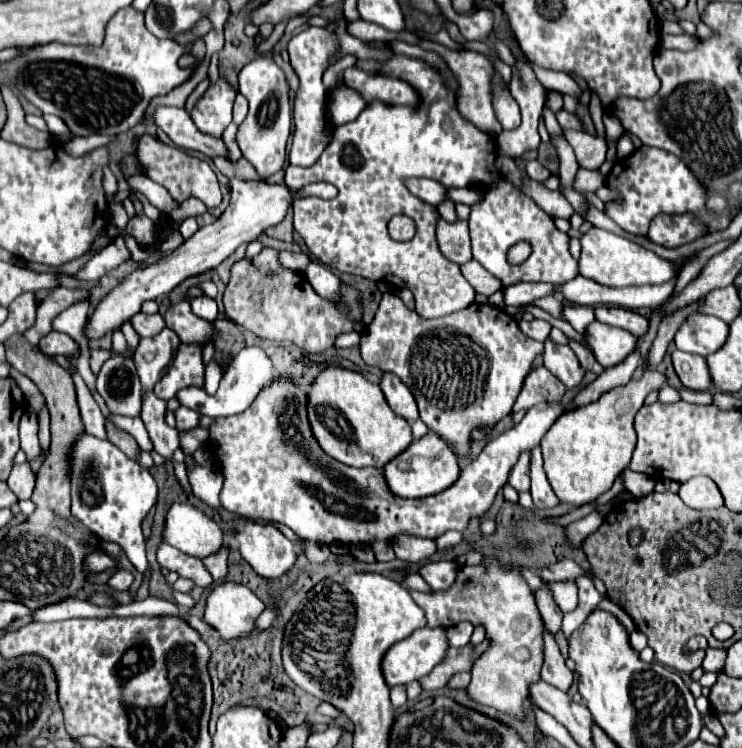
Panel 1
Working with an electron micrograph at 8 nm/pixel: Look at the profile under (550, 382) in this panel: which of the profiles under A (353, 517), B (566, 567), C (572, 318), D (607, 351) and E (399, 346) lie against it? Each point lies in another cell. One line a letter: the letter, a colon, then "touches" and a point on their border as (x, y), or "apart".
A: touches (543, 402)
B: apart
C: apart
D: apart
E: touches (520, 387)

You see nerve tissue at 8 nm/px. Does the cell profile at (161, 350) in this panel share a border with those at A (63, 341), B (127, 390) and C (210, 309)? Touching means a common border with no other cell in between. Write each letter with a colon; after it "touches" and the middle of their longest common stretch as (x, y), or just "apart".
A: apart
B: touches (137, 373)
C: apart

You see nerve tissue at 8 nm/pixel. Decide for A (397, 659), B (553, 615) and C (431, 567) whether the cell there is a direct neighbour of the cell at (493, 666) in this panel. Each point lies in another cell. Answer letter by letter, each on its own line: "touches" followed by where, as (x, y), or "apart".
A: touches (435, 627)
B: touches (538, 610)
C: touches (450, 585)

